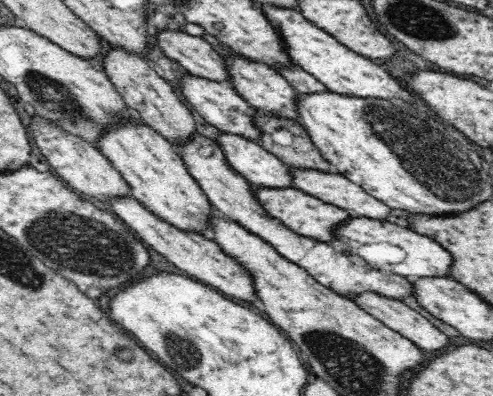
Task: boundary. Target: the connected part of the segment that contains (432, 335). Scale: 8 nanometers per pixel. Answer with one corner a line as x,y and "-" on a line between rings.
363,292
353,299
363,311
382,321
393,331
409,338
417,347
441,351
449,347
449,338
416,310
403,301
393,300
375,292

